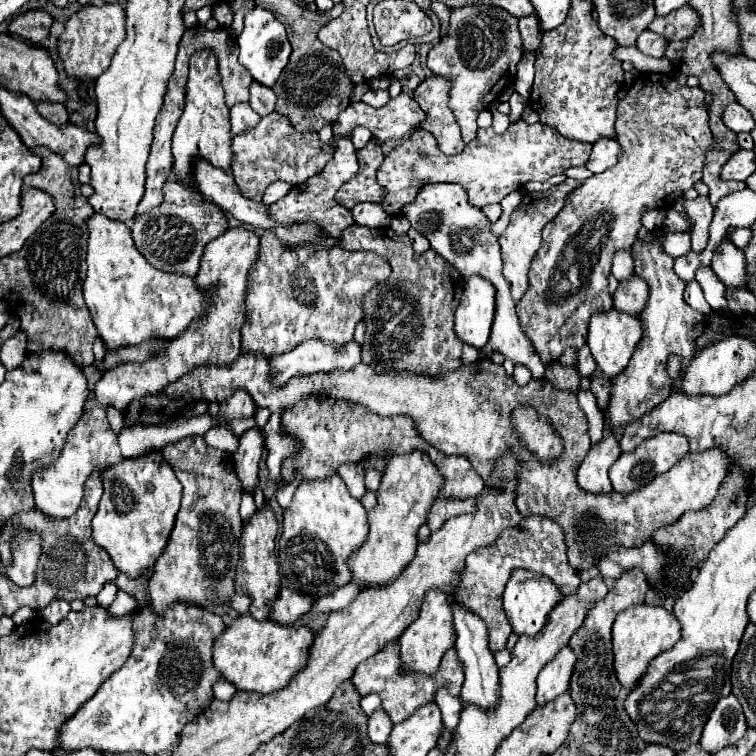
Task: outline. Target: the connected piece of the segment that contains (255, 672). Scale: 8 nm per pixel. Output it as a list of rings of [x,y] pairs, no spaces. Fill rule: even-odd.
[[[249,614],[235,618],[213,644],[213,664],[221,678],[237,690],[269,694],[285,688],[289,680],[305,666],[315,632],[307,626],[293,628],[275,624],[273,620],[259,622]]]

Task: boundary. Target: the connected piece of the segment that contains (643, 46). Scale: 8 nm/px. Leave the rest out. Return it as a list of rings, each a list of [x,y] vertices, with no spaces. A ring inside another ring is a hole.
[[[645,30],[645,32],[637,38],[635,46],[637,46],[643,54],[647,54],[647,56],[661,58],[661,56],[665,54],[667,40],[665,40],[661,34],[655,34],[655,32],[651,32],[651,30]]]

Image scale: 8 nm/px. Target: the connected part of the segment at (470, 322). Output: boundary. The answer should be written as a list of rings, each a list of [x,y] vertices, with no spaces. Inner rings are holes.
[[[471,276],[465,282],[461,302],[455,310],[455,334],[463,344],[483,348],[489,340],[495,312],[495,288],[481,276]]]

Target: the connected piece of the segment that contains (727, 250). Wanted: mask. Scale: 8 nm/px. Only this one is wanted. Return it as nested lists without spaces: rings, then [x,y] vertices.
[[[721,240],[717,252],[713,252],[711,270],[727,288],[743,288],[745,286],[745,254],[729,240]]]

